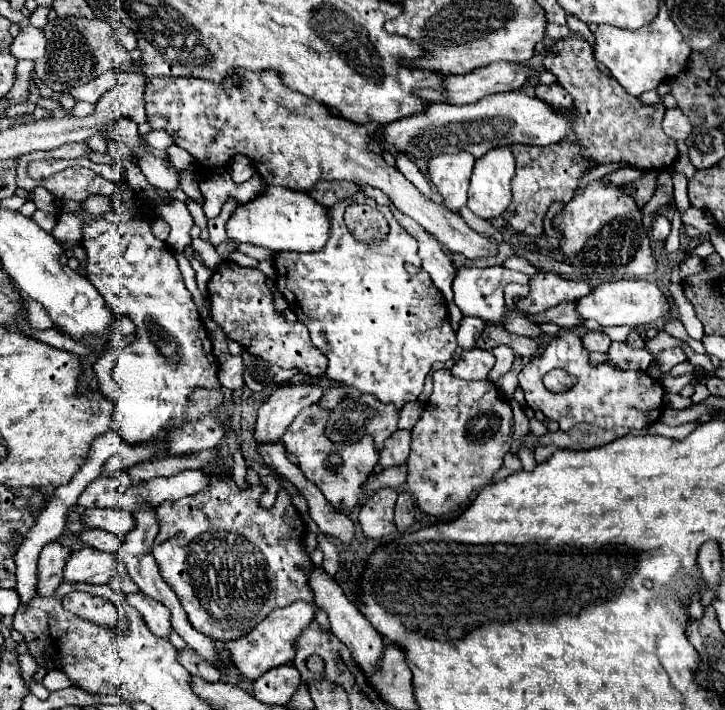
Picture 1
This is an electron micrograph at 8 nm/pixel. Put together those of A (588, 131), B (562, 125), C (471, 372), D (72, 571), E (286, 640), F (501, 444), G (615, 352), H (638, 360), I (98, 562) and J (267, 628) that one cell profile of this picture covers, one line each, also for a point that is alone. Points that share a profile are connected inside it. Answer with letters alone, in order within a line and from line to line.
A
B
C
D I
E J
F
G H

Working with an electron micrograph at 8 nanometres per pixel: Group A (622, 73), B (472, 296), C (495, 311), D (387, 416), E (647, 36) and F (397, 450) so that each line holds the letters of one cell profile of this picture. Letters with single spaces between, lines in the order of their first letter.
A E
B C
D
F

